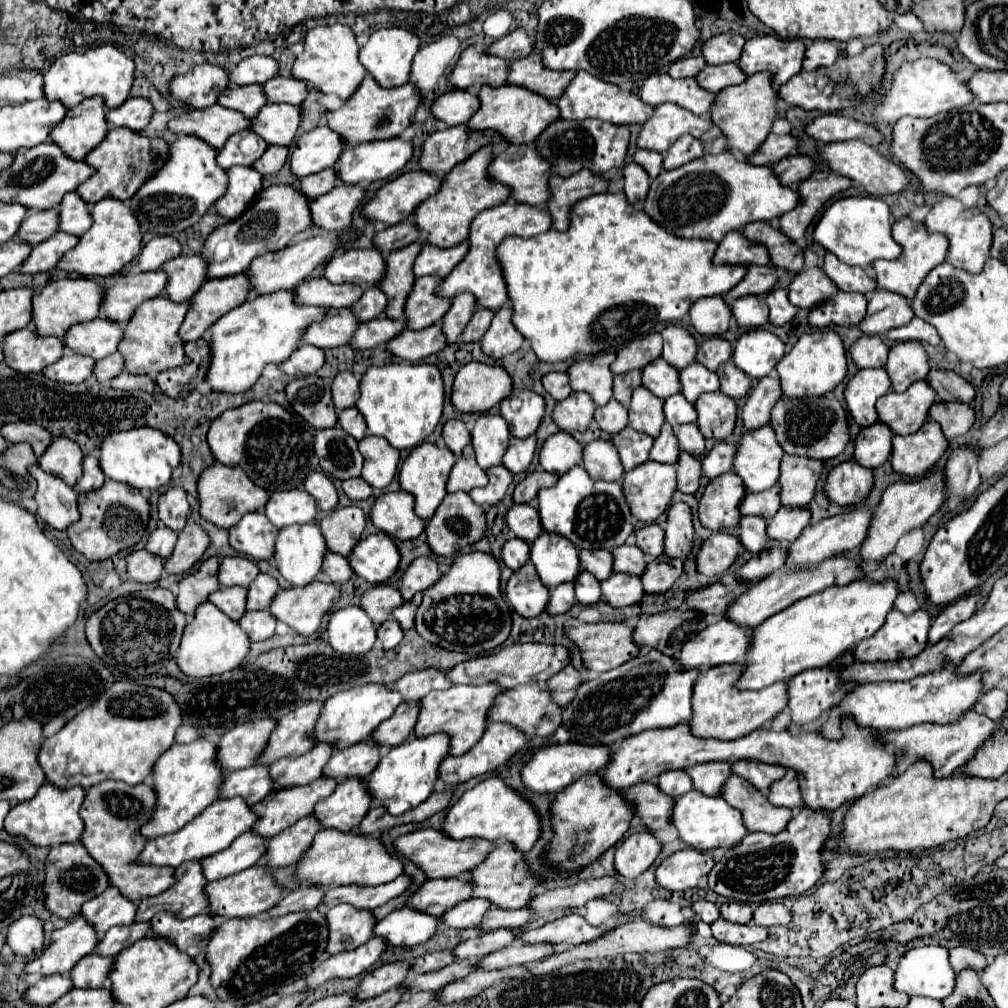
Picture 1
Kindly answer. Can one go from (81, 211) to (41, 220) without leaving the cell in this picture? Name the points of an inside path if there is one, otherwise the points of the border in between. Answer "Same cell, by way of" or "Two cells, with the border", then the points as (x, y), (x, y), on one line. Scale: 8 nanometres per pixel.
Two cells, with the border (56, 209), (58, 216), (58, 224), (56, 225), (57, 231)

